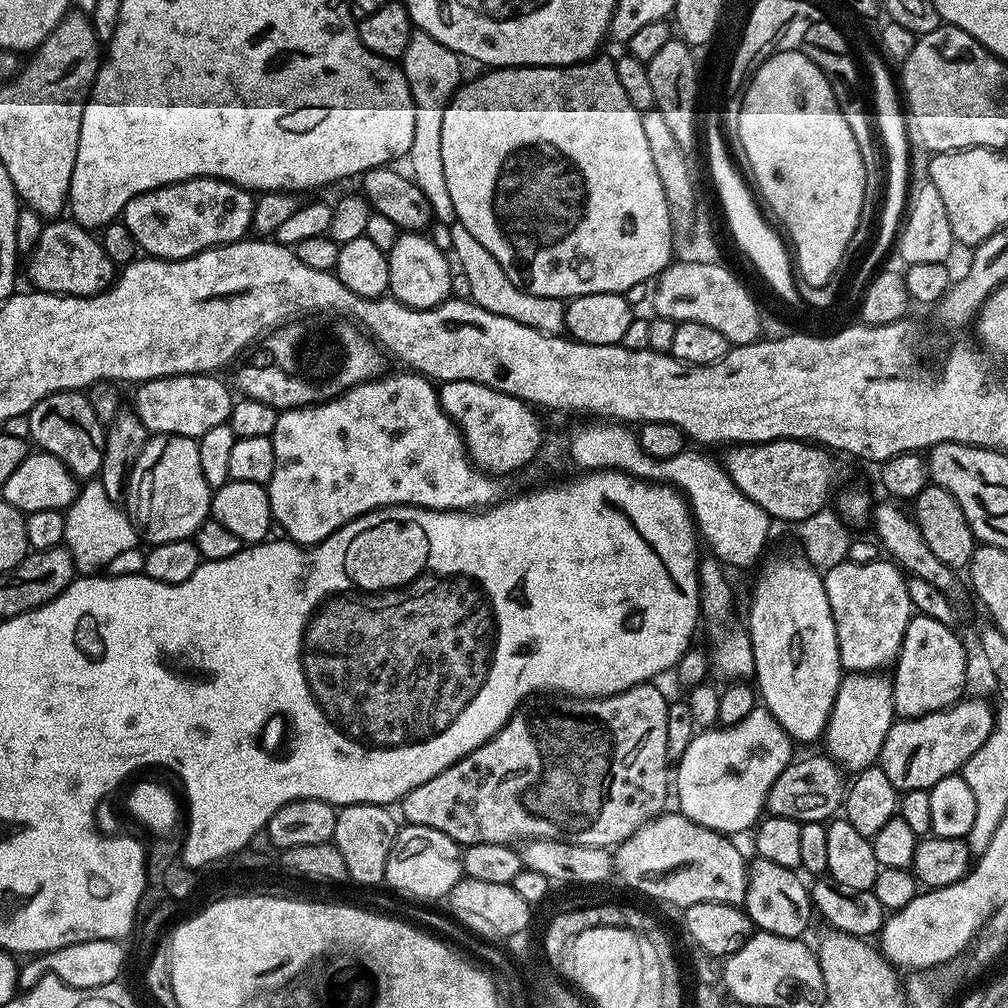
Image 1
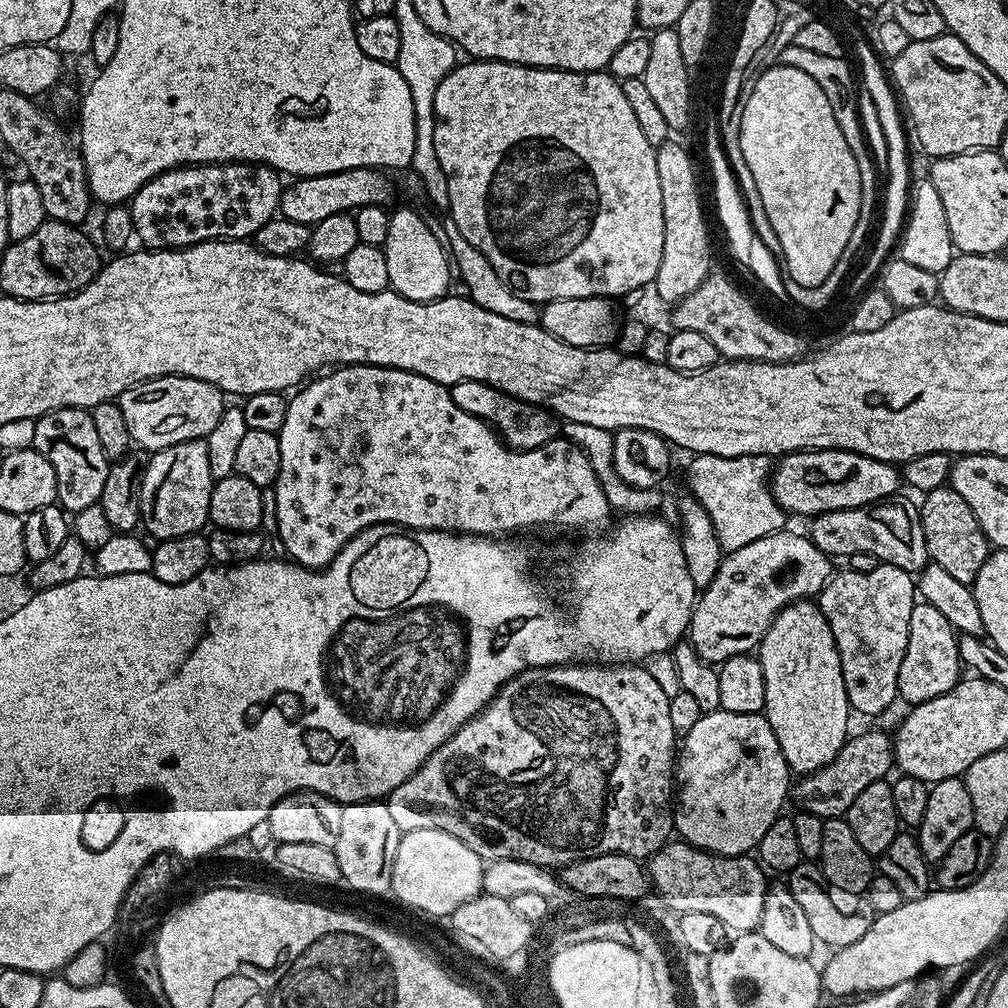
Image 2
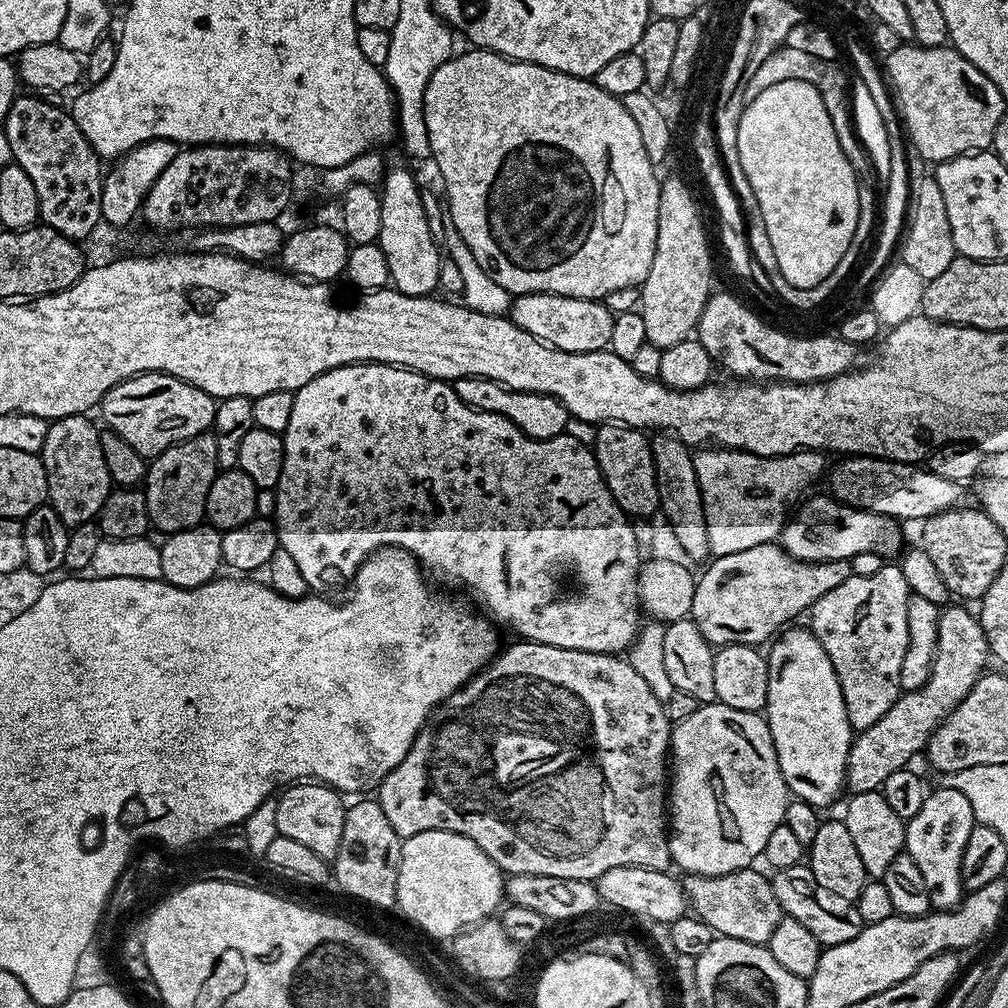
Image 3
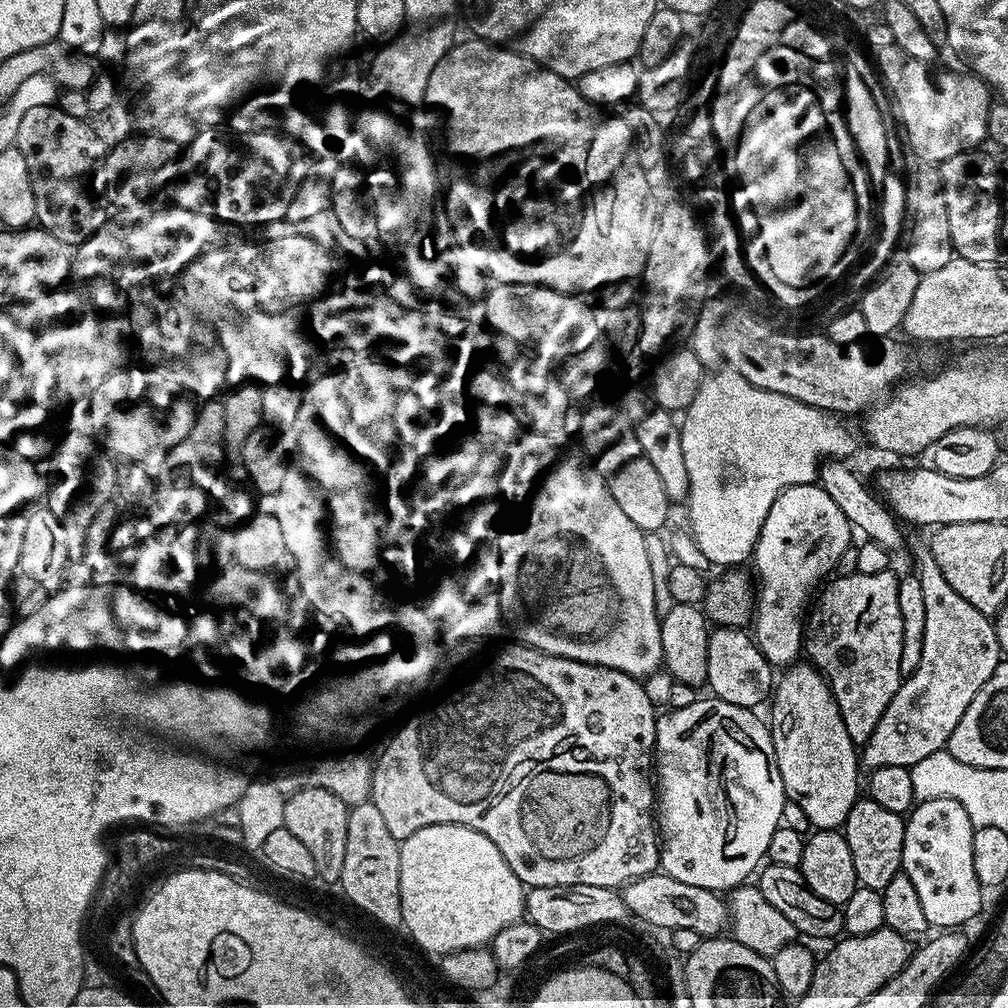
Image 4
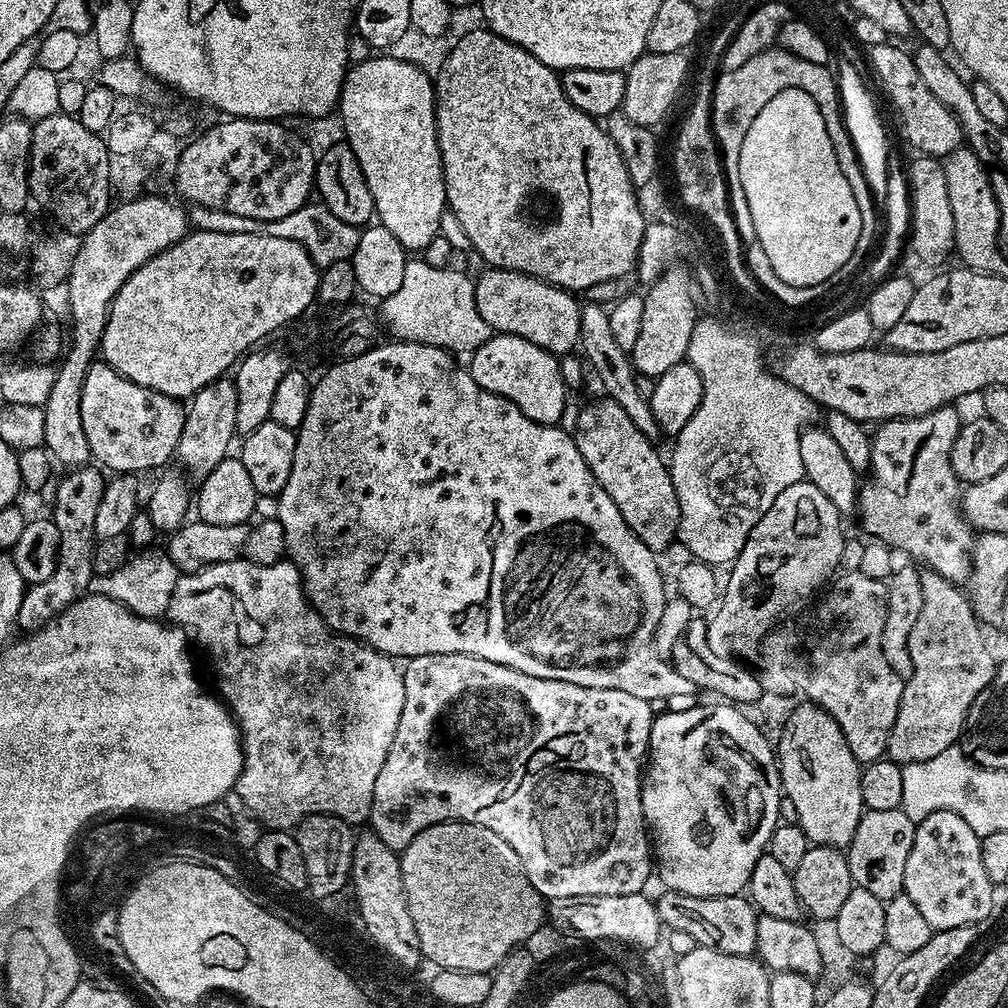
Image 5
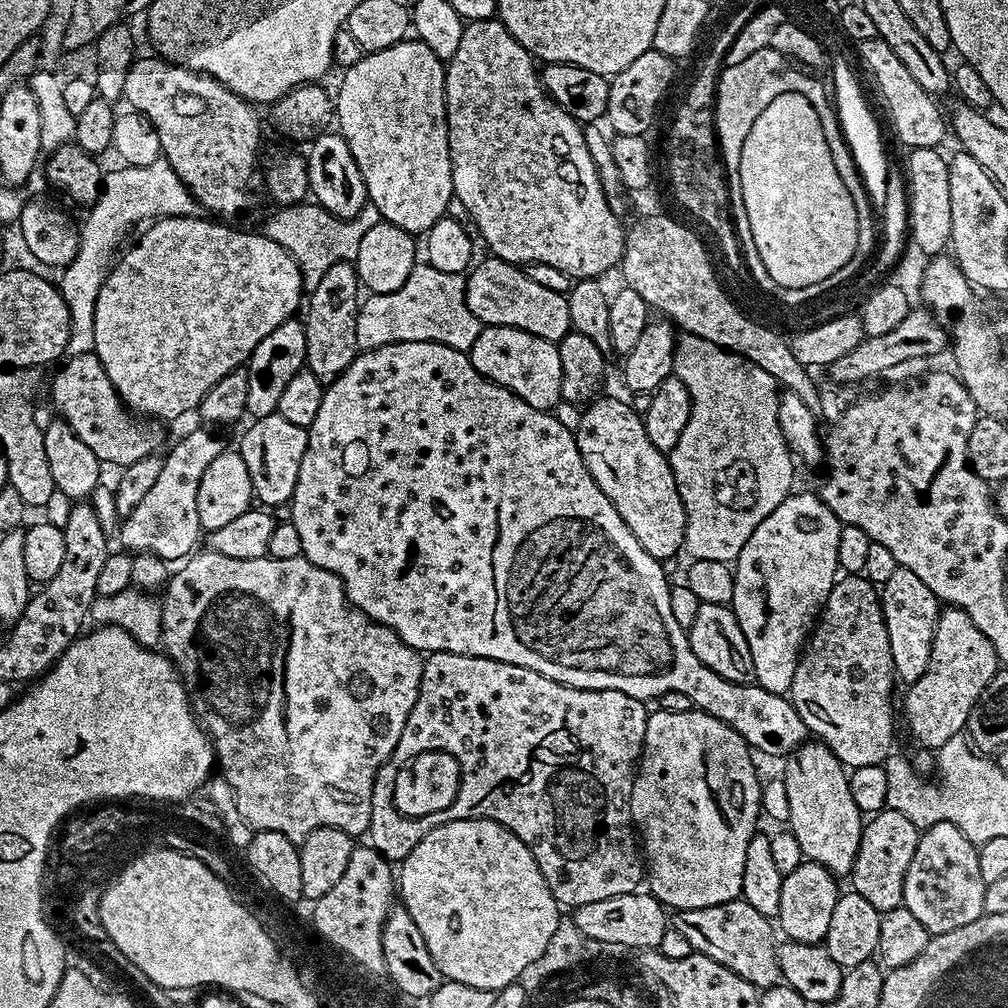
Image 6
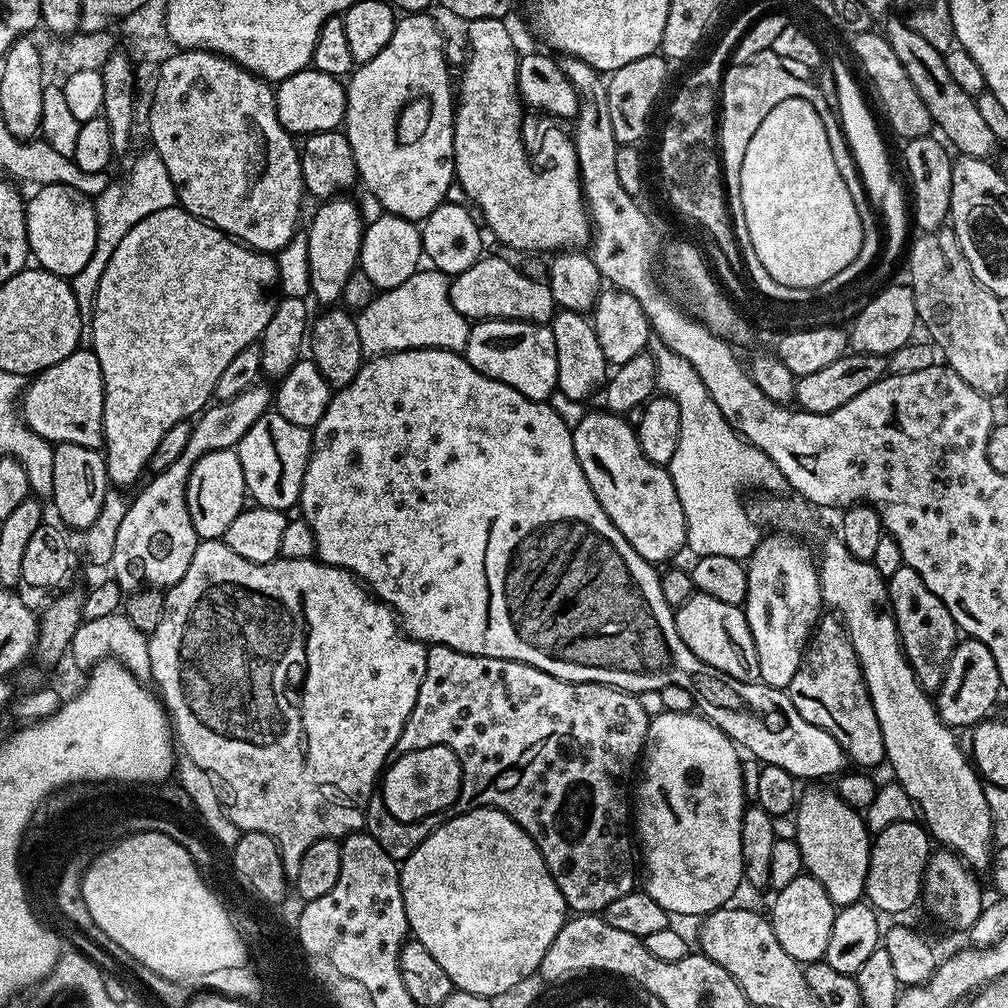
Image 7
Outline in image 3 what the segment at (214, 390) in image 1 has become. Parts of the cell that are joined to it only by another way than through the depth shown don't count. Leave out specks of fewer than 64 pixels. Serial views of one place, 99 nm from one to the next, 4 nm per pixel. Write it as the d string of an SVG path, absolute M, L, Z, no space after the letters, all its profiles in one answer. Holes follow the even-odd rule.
M143 372L114 386L98 405L107 427L126 440L145 458L155 458L167 448L211 429L217 399L198 386L187 384L164 372Z

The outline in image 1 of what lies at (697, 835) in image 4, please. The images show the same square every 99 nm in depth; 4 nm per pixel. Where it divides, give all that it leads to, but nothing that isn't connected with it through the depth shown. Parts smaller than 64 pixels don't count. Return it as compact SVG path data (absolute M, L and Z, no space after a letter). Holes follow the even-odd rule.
M763 706L737 724L697 731L674 768L674 800L680 803L680 815L715 832L736 834L732 832L744 832L748 827L749 831L765 811L774 778L792 763L792 748L793 741Z

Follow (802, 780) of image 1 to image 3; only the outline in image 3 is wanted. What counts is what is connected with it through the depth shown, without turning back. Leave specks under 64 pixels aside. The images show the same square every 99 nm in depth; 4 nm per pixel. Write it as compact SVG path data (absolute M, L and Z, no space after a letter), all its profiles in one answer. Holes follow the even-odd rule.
M948 606L940 613L938 646L932 663L930 678L921 688L904 692L865 732L853 739L848 755L846 788L849 793L874 792L883 789L886 778L894 770L909 767L916 755L923 753L934 730L970 694L970 690L985 675L989 667L988 639L979 619L964 608Z

